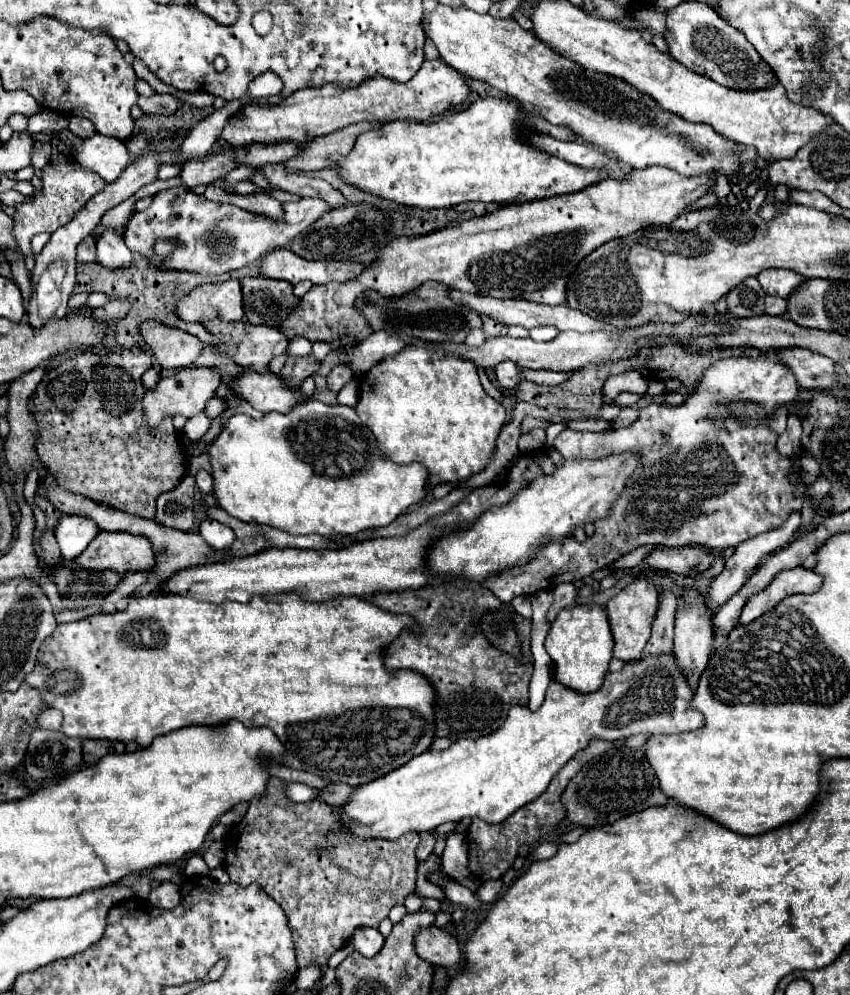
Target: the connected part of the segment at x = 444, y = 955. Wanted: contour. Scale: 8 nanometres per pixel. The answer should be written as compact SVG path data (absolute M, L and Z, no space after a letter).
M428 926L428 928L418 930L414 946L416 946L418 956L430 964L454 968L454 970L460 968L462 952L458 948L456 938L452 938L452 934L444 928Z

